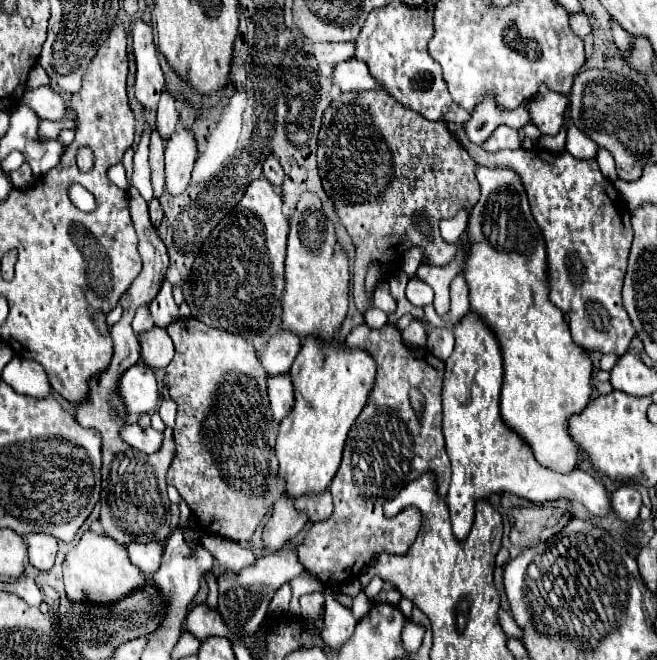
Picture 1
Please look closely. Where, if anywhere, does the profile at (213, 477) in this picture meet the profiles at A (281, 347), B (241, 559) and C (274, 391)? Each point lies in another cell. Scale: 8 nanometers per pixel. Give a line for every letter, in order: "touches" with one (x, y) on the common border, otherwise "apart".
A: touches (262, 365)
B: touches (224, 538)
C: touches (268, 402)

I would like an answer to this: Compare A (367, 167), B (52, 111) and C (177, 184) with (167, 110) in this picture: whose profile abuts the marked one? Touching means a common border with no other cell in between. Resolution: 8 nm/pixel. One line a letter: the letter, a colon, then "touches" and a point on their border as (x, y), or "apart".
A: apart
B: apart
C: touches (171, 134)

